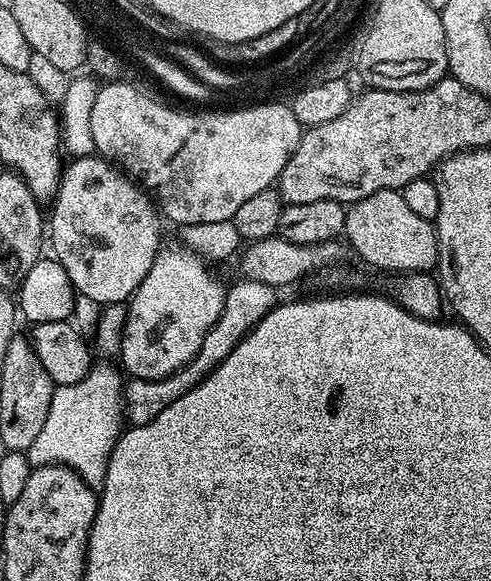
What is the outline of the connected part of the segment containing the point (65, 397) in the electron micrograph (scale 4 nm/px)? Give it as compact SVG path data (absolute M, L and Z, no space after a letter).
M96 362L83 381L54 388L46 424L26 451L32 468L63 464L79 473L90 488L100 491L106 483L107 465L113 447L125 425L125 385L121 379L122 372L114 367Z

